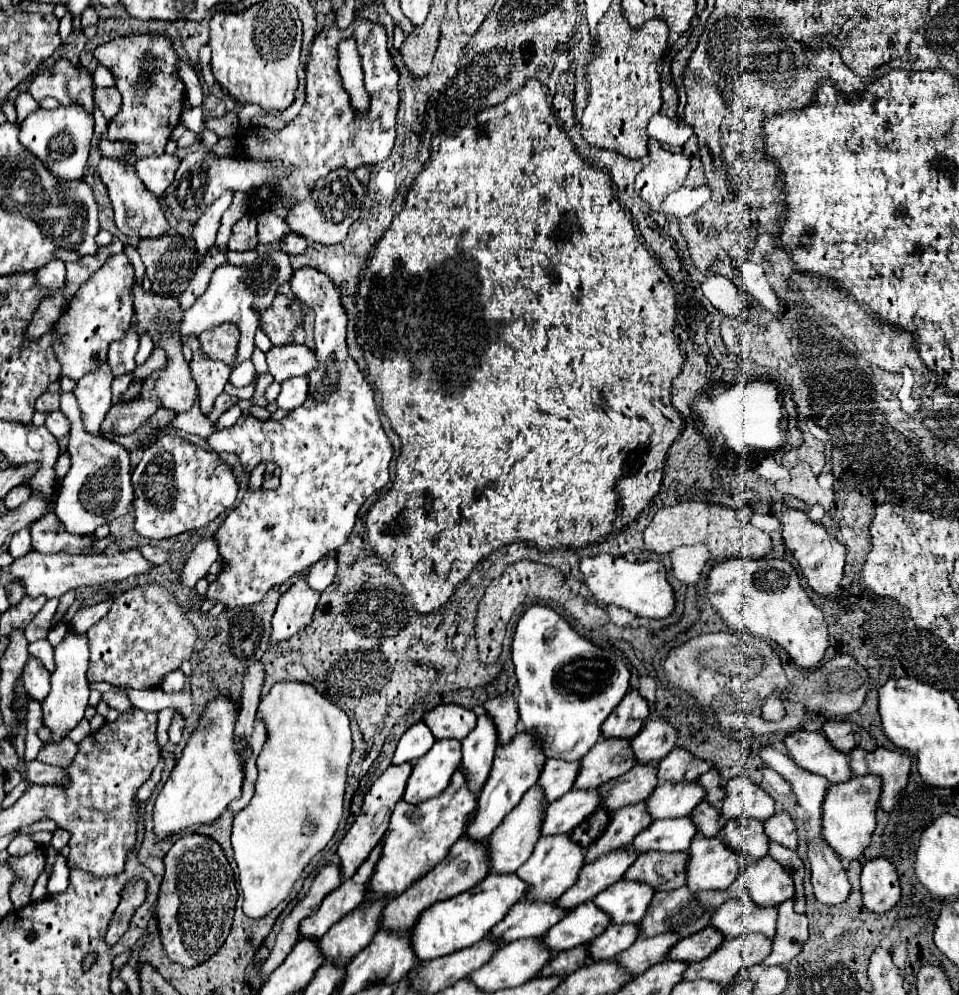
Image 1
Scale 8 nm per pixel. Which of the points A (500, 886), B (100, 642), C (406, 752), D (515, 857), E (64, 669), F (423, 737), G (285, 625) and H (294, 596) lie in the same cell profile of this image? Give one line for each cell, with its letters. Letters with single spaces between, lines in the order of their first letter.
A
B
C F
D
E
G H

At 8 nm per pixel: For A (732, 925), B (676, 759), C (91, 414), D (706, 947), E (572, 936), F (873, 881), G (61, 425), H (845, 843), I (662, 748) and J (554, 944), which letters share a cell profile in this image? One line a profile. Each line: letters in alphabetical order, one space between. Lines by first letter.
A
B
C
D
E J
F
G
H
I

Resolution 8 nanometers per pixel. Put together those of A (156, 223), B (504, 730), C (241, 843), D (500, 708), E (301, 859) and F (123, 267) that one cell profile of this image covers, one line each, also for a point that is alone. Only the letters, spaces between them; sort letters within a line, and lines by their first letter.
A
B D
C E
F

